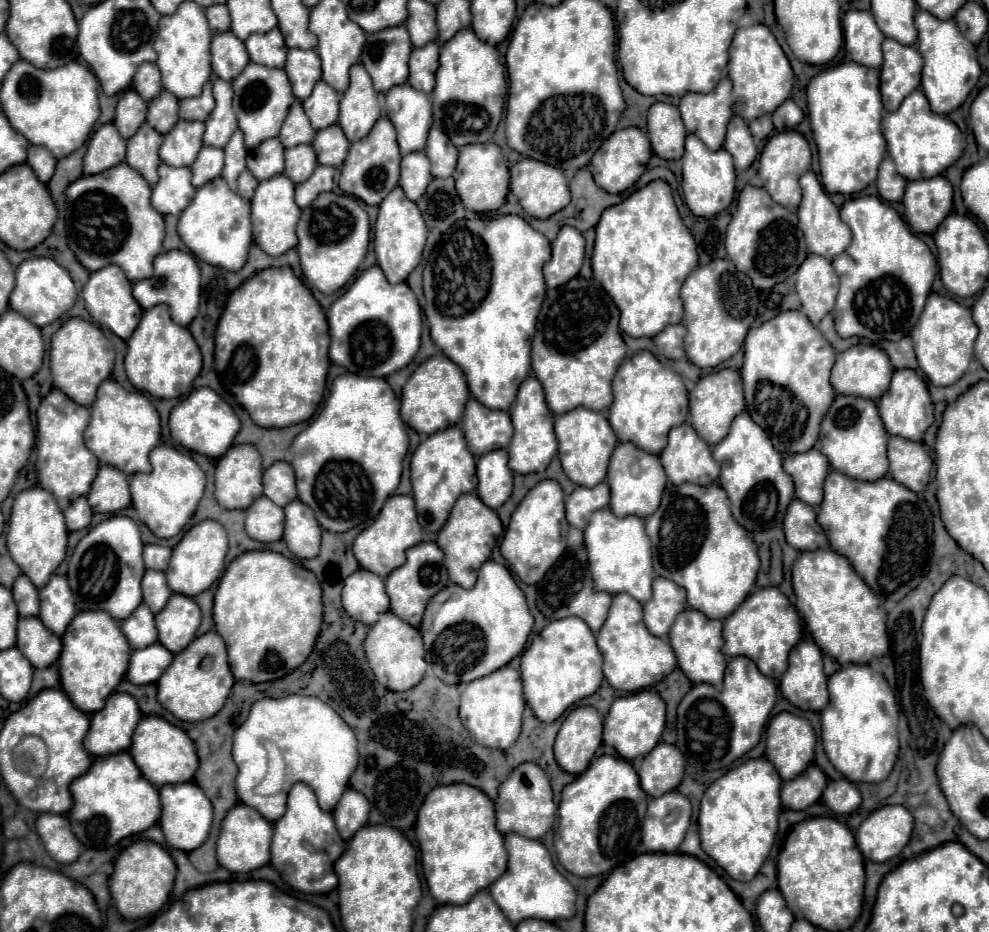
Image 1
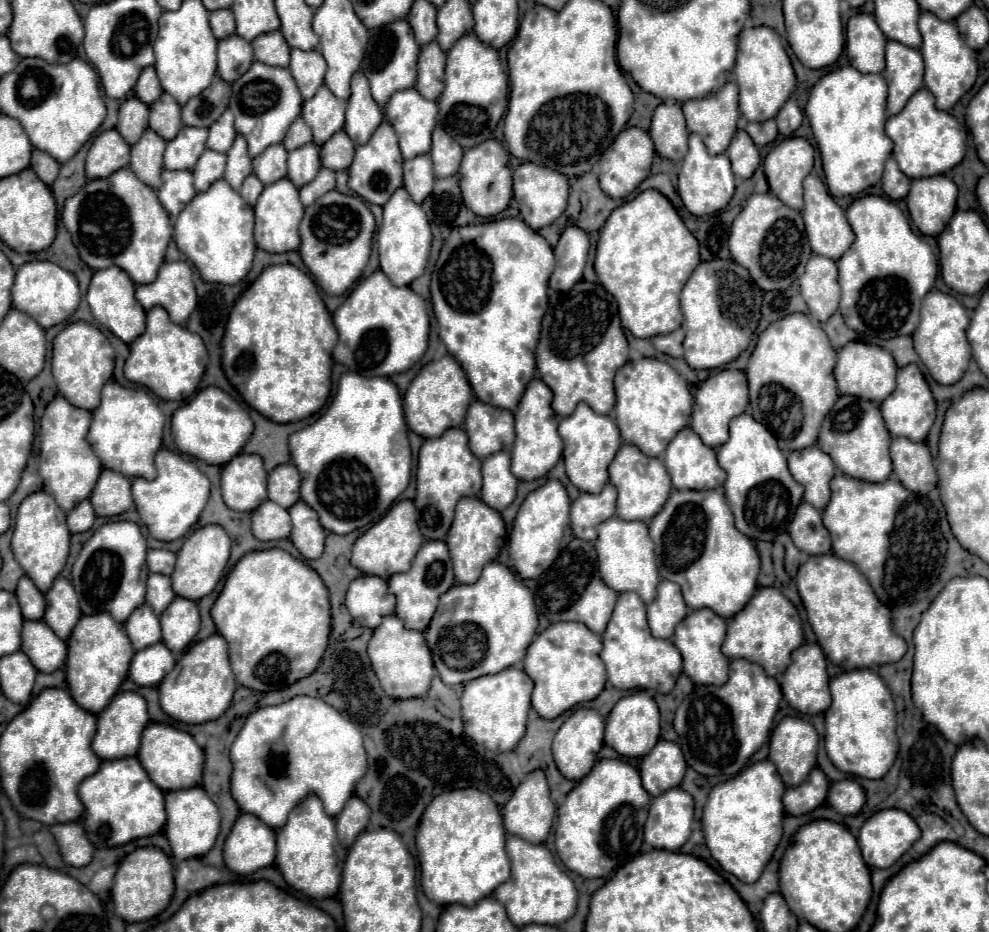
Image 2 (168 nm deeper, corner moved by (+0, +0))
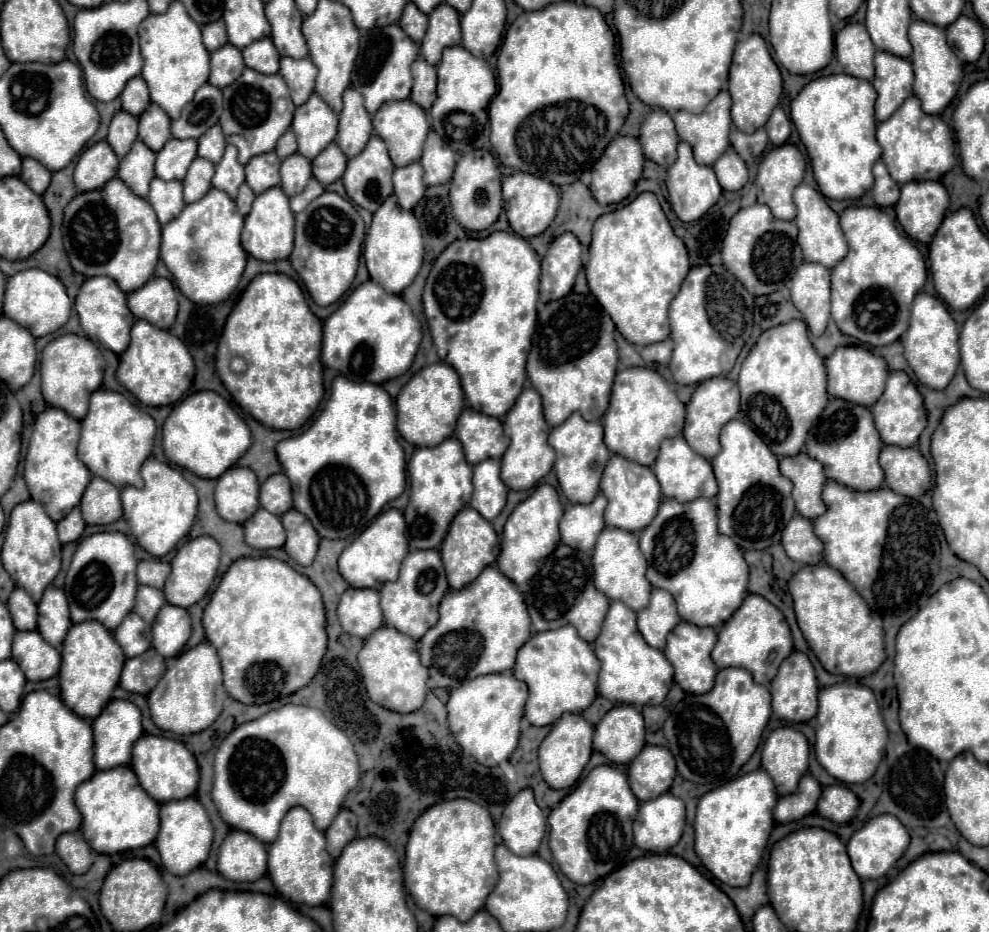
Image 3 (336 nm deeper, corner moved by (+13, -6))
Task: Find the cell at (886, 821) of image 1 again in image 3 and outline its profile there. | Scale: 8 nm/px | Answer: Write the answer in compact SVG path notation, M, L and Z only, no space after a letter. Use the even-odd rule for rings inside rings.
M881 814L871 818L861 830L857 830L849 844L847 844L847 852L853 864L853 870L859 874L861 880L871 880L871 878L881 878L885 876L893 864L903 856L903 852L909 846L909 832L905 830L905 826L891 814Z

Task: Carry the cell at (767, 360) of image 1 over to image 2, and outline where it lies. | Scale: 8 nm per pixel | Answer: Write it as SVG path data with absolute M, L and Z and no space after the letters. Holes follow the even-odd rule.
M790 314L772 322L756 342L748 360L746 376L750 388L750 408L754 420L764 424L784 452L808 448L816 442L820 424L838 400L832 376L836 350L830 346L826 332L806 314Z

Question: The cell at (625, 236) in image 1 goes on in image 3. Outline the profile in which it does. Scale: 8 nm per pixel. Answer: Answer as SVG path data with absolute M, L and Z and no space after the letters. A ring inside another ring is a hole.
M653 192L639 194L627 206L603 214L593 226L587 284L623 338L637 346L663 342L669 336L667 308L689 272L689 254L673 232Z

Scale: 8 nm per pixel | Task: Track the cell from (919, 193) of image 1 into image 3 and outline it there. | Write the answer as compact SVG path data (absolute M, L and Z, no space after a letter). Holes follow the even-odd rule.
M907 182L901 186L901 198L895 210L907 236L929 244L945 216L947 206L949 194L941 182Z

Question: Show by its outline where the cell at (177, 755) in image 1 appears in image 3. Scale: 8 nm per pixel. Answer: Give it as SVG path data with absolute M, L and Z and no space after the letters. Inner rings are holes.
M143 734L143 738L139 738L139 742L135 742L135 746L133 746L131 766L137 774L143 790L159 804L169 802L169 800L183 800L197 792L199 764L195 760L195 756L185 748L185 744L181 744L179 740Z

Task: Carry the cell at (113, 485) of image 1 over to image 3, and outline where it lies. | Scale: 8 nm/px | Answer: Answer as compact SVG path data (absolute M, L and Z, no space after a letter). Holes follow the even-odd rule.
M93 478L81 498L81 512L87 524L111 524L121 518L121 492L103 478Z

